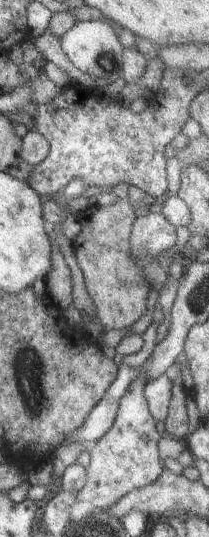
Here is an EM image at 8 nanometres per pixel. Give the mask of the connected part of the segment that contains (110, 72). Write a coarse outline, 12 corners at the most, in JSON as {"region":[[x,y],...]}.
{"region":[[105,20],[76,23],[59,38],[82,73],[121,79],[124,47]]}

